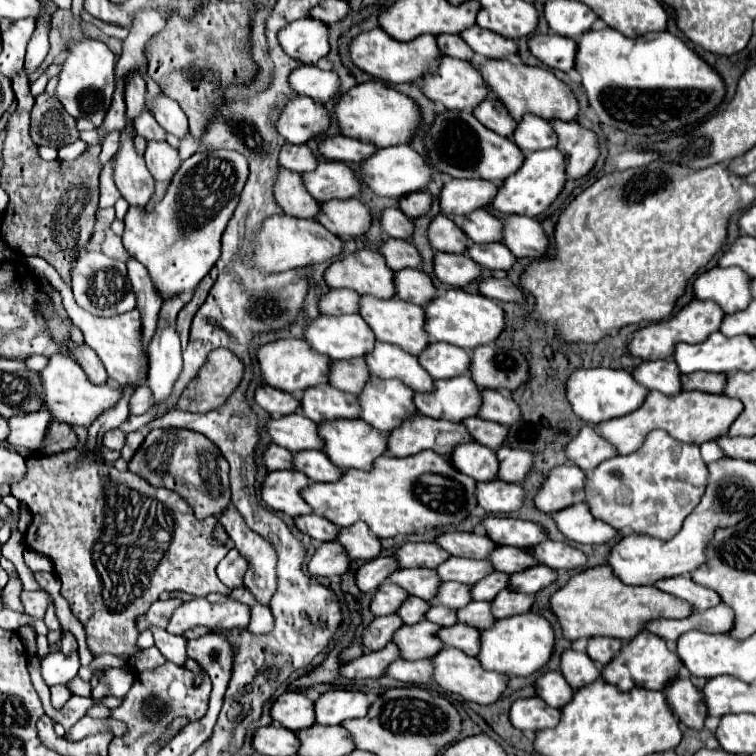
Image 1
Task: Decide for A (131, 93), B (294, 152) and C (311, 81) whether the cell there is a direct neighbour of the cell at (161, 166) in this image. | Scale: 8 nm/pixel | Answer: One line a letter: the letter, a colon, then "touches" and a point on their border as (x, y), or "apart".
A: apart
B: apart
C: apart

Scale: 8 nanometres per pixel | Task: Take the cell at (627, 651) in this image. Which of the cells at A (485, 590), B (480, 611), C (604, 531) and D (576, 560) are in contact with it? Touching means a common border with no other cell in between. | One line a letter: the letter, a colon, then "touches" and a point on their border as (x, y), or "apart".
A: apart
B: apart
C: apart
D: apart

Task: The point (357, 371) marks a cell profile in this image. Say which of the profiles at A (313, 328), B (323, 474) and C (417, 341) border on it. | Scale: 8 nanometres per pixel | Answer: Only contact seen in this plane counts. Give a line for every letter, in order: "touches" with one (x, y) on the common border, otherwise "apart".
A: touches (346, 358)
B: apart
C: apart

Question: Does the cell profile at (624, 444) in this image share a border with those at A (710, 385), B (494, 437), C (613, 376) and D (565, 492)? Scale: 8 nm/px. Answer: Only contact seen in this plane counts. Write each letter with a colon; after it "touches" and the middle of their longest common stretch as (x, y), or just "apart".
A: touches (702, 391)
B: apart
C: touches (623, 414)
D: apart

